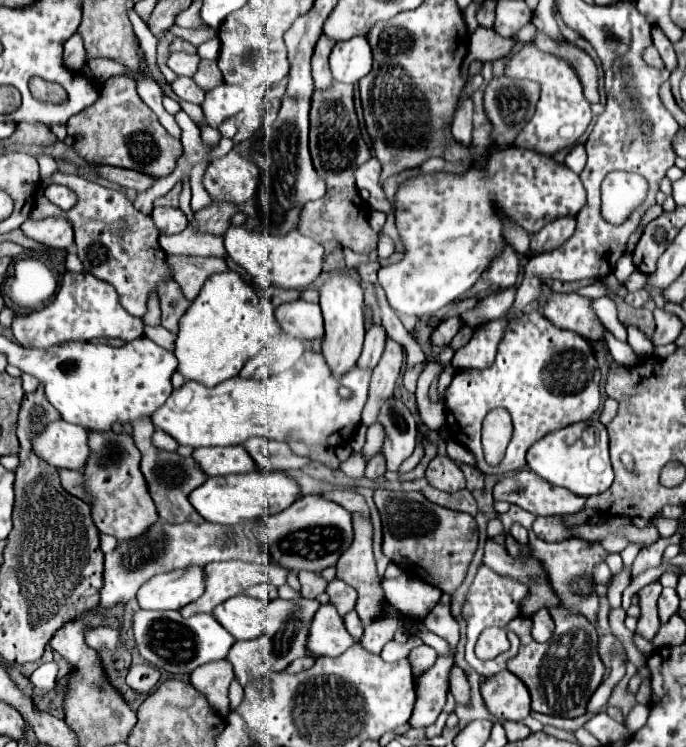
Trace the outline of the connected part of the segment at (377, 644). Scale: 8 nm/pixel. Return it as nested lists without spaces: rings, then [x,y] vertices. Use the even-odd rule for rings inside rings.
[[[390,613],[388,617],[384,619],[378,619],[376,623],[370,623],[364,627],[364,635],[360,639],[362,647],[366,651],[370,651],[372,655],[380,655],[382,653],[382,647],[394,639],[394,633],[398,631],[398,627],[402,627],[402,617],[400,615],[394,615]]]

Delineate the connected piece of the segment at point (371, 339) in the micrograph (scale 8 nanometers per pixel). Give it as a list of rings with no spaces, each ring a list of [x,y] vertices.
[[[374,323],[368,331],[366,331],[366,339],[364,339],[364,349],[362,355],[358,359],[360,367],[376,367],[376,363],[382,357],[384,351],[384,343],[386,343],[386,331],[380,323]]]

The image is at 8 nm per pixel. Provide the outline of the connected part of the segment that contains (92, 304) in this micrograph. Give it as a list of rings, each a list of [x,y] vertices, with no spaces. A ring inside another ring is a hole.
[[[66,273],[54,301],[50,301],[40,311],[18,315],[12,321],[12,333],[22,347],[48,349],[70,339],[90,341],[100,337],[118,337],[124,341],[132,341],[144,335],[144,321],[130,315],[118,303],[118,293],[114,291],[114,287],[110,287],[110,283],[90,273]]]

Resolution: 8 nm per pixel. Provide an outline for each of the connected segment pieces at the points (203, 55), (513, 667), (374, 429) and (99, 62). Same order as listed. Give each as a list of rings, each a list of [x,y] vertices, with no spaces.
[[[214,41],[202,43],[202,45],[198,47],[200,59],[218,59],[218,51],[220,51],[220,43],[214,43]]]
[[[562,605],[552,607],[550,615],[556,623],[556,631],[554,631],[550,643],[536,643],[532,639],[532,621],[526,617],[516,617],[508,625],[508,629],[512,629],[520,637],[520,653],[508,661],[508,671],[512,671],[516,677],[520,677],[524,681],[524,685],[528,687],[534,711],[544,713],[544,715],[552,715],[552,717],[580,717],[586,713],[586,705],[604,677],[604,665],[596,653],[596,643],[598,643],[596,629],[582,613],[562,607]]]
[[[374,423],[370,429],[368,429],[368,439],[366,439],[366,445],[364,445],[364,457],[370,459],[378,447],[382,447],[384,443],[384,429],[380,423]]]
[[[96,59],[96,61],[90,61],[88,65],[94,71],[94,77],[98,81],[106,81],[106,79],[110,79],[114,75],[122,75],[126,71],[120,63],[110,61],[110,59]]]

